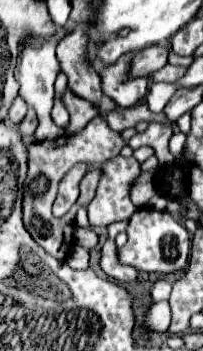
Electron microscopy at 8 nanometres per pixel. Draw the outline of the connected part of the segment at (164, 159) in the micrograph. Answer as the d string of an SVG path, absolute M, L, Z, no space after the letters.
M149 125L149 129L145 133L137 133L135 137L131 137L129 147L131 149L139 149L143 145L153 147L155 155L159 159L159 167L165 167L165 165L175 161L175 157L167 149L169 137L171 137L171 127L153 127L153 125Z

